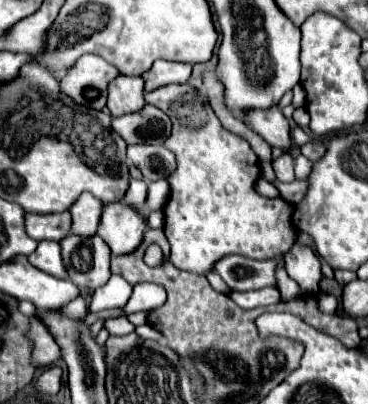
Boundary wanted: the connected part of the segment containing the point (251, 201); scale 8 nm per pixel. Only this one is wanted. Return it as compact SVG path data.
M173 83L173 85L165 85L165 87L159 87L159 89L155 89L155 91L145 93L145 101L151 103L151 105L155 105L155 107L159 107L159 109L161 109L165 115L169 115L171 121L173 121L173 131L171 131L171 135L169 135L167 141L165 141L165 147L171 149L171 151L177 155L177 169L175 169L173 175L169 175L171 195L169 195L169 201L167 201L167 205L165 205L165 235L167 235L169 245L171 245L171 263L173 263L175 267L183 269L183 271L191 271L191 273L197 273L197 275L207 275L207 273L213 269L215 261L219 261L219 259L223 259L223 257L227 257L227 255L231 255L231 253L247 255L247 257L249 257L249 255L283 255L283 253L287 253L287 251L291 249L291 245L295 243L295 225L293 225L293 219L291 219L291 215L293 215L293 205L291 205L289 201L285 201L283 197L269 199L269 197L261 197L261 195L255 191L255 181L257 181L257 177L259 177L259 161L257 161L255 153L251 151L251 147L249 147L241 137L237 137L237 135L233 135L231 131L227 131L227 129L221 127L221 123L219 123L219 119L215 117L211 105L205 103L205 97L203 97L203 101L201 101L201 93L197 93L197 89L191 87L189 83L183 83L183 85Z

